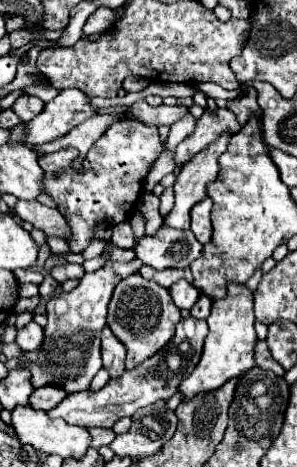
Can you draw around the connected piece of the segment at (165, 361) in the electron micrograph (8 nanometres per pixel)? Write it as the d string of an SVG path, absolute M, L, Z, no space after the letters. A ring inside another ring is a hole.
M191 316L179 320L175 336L169 340L169 344L165 344L157 352L157 356L147 358L143 364L135 366L133 370L125 370L119 378L111 378L97 392L83 390L83 392L67 394L63 398L63 402L59 402L47 414L51 418L63 418L69 424L79 424L85 428L113 428L113 424L117 420L121 420L125 416L133 416L133 412L143 406L155 404L161 398L169 400L177 392L177 386L181 384L181 380L185 380L193 372L197 362L201 360L205 332L207 332L205 320L193 320ZM183 342L189 344L187 352L181 352L181 348L179 348Z

